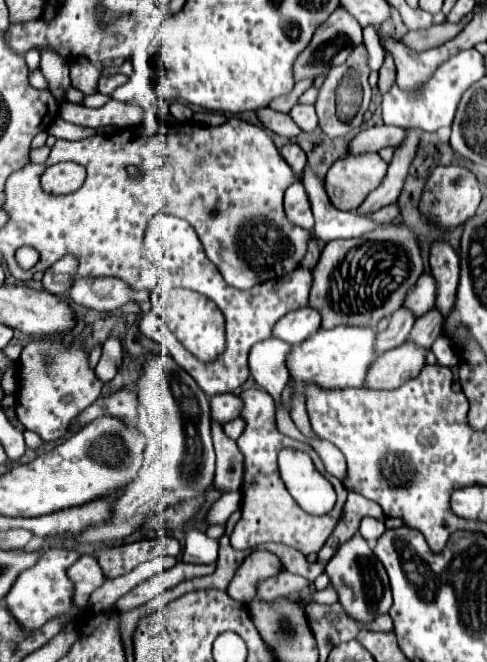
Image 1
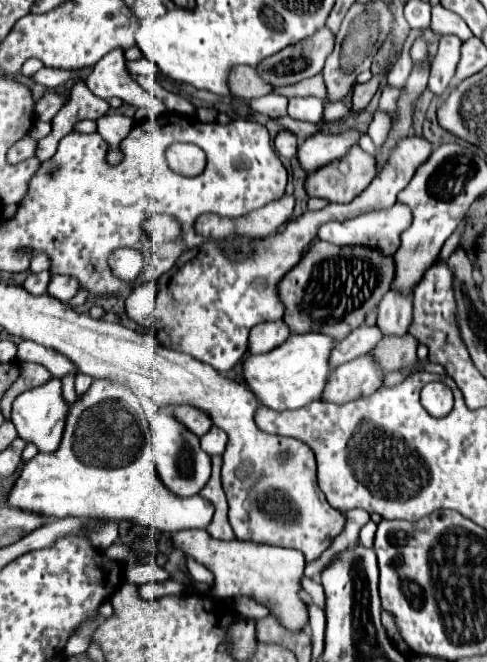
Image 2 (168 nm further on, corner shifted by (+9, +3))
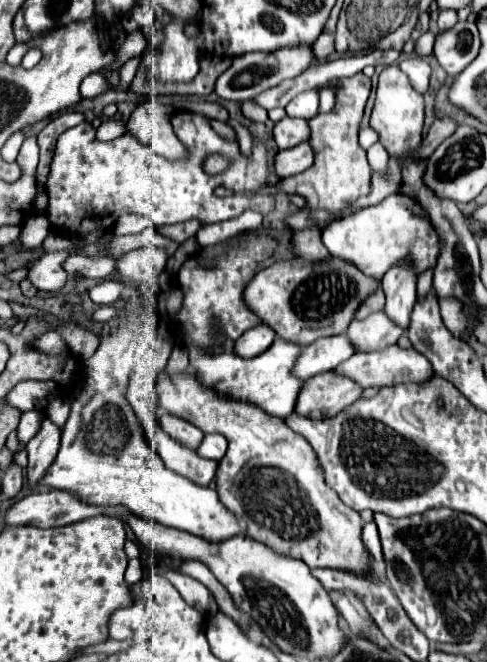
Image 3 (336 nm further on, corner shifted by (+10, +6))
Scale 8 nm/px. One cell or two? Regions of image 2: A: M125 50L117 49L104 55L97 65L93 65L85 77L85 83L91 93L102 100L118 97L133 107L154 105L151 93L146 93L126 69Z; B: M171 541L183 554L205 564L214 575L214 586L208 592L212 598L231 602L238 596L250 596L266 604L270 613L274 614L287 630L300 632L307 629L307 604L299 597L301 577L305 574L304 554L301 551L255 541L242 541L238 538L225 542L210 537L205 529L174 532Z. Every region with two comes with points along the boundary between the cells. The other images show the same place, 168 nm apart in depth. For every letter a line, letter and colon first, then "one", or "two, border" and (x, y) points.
A: one
B: one

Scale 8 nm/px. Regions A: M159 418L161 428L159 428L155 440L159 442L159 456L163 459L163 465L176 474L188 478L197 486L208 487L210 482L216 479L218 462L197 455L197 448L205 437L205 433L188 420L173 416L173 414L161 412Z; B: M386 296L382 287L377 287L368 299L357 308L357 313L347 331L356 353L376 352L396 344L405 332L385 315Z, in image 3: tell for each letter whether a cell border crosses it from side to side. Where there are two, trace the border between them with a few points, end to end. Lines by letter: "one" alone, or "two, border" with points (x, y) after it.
A: two, border (160, 428), (177, 441), (195, 451)
B: two, border (383, 311), (374, 312), (361, 320), (354, 319)

